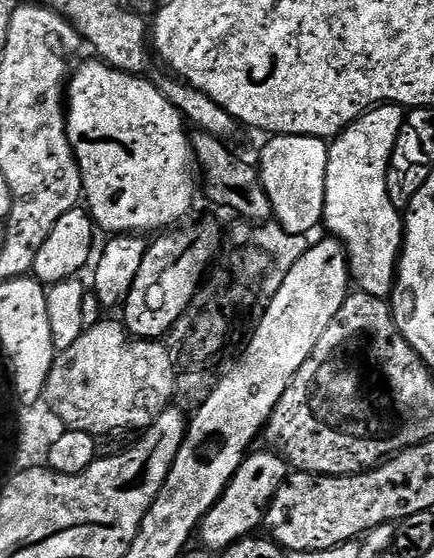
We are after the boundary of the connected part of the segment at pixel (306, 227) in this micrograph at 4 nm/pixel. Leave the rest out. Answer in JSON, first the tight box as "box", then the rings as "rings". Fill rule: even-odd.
{"box":[258,134,329,235],"rings":[[[299,134],[273,135],[266,142],[258,167],[261,183],[272,201],[275,221],[293,235],[309,235],[322,222],[329,145],[325,139]]]}

